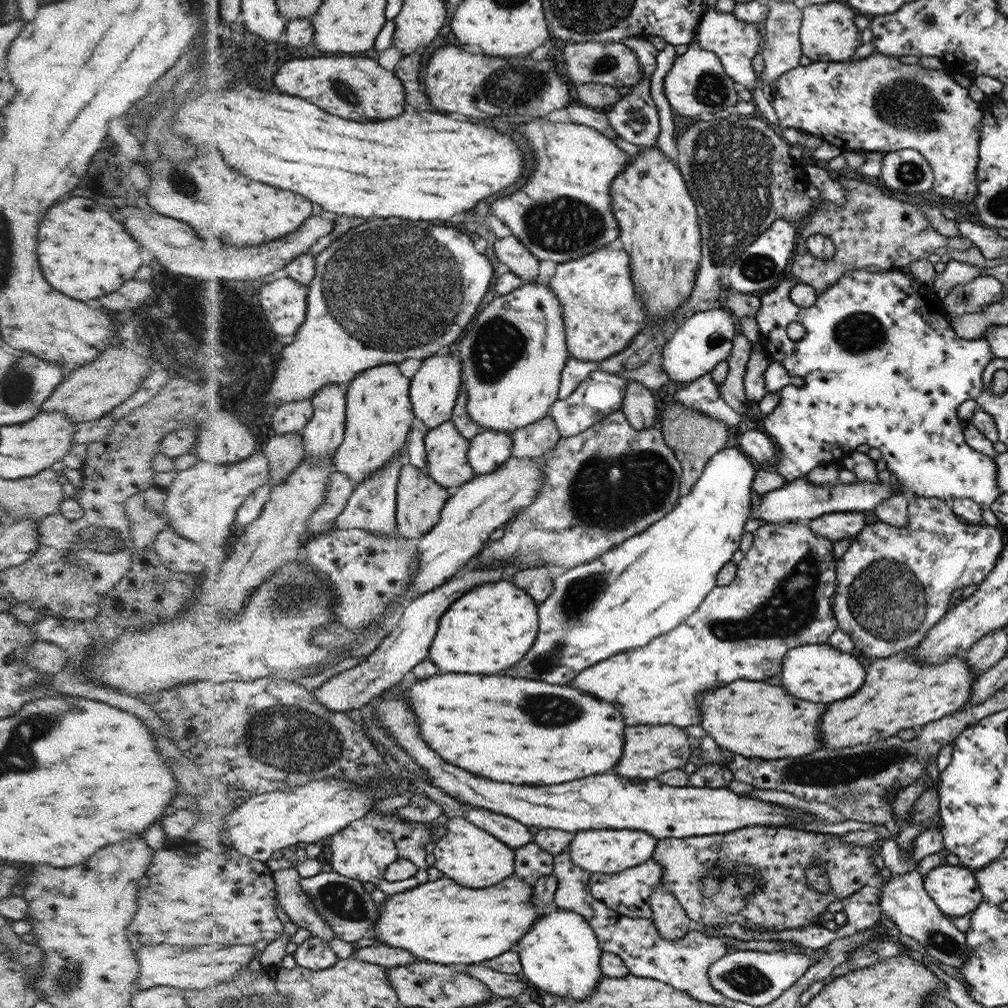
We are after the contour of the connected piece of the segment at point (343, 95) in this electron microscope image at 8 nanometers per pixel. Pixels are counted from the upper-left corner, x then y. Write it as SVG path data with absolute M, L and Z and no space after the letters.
M370 57L326 58L326 96L302 96L316 100L324 110L348 120L376 122L390 120L408 112L406 88L395 71L384 68L380 61Z

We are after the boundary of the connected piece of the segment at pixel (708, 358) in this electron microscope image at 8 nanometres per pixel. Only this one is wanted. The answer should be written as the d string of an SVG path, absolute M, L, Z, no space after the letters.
M702 310L688 318L674 331L662 348L662 368L666 375L675 382L691 383L715 371L716 366L724 363L731 356L739 326L735 316L727 310Z

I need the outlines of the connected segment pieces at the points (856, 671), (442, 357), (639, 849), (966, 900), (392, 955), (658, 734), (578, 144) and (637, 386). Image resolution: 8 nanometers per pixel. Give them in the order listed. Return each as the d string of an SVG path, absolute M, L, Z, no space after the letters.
M830 643L805 644L784 655L780 686L788 688L794 696L800 696L802 700L812 702L836 702L852 696L866 678L866 670L860 664L862 657L856 653L842 652L834 648Z
M447 350L424 359L423 367L412 381L412 402L416 406L416 416L423 420L430 430L452 420L456 410L456 399L461 389L461 367L458 352Z
M600 829L578 831L571 841L569 852L576 866L590 873L614 875L616 872L646 863L655 855L659 838L640 829Z
M941 864L923 878L924 888L938 908L948 917L965 916L983 902L983 891L975 870Z
M384 944L362 947L357 949L352 956L387 967L404 966L420 962L418 956L414 956L410 950L394 948L394 946L384 946Z
M673 724L636 726L636 728L628 726L628 748L624 748L624 760L620 760L620 768L616 768L616 774L628 778L656 779L664 772L683 768L695 752L690 748L688 733L682 727Z
M544 117L531 118L528 124L518 128L528 140L530 148L538 154L536 166L522 186L522 190L496 200L492 204L494 214L512 230L539 259L552 260L557 264L590 255L618 238L618 222L612 212L610 186L612 180L631 163L632 155L614 144L611 137L600 133L599 129L576 123L560 123L545 120Z
M638 380L626 382L625 397L619 405L622 412L628 412L628 420L632 420L632 428L642 430L654 426L656 400Z

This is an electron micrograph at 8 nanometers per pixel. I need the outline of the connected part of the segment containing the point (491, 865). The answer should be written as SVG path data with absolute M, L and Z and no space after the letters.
M453 818L447 824L448 833L437 843L435 866L444 870L450 878L460 880L468 888L484 888L504 880L515 872L515 850L464 818Z

